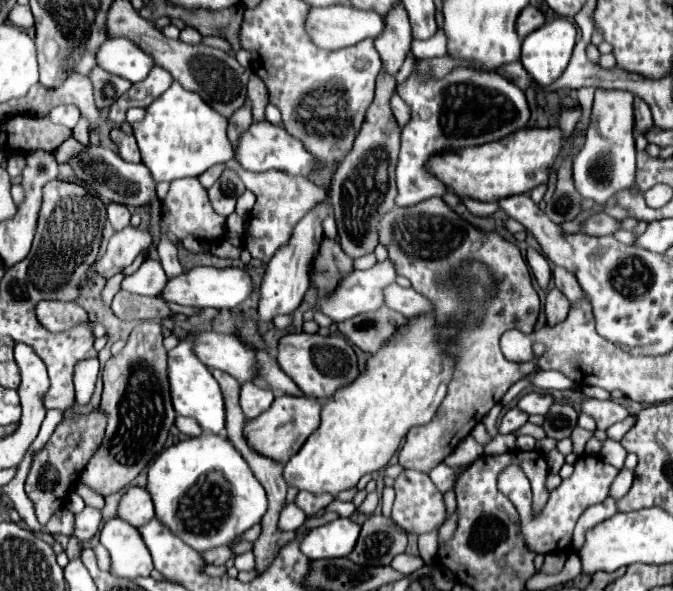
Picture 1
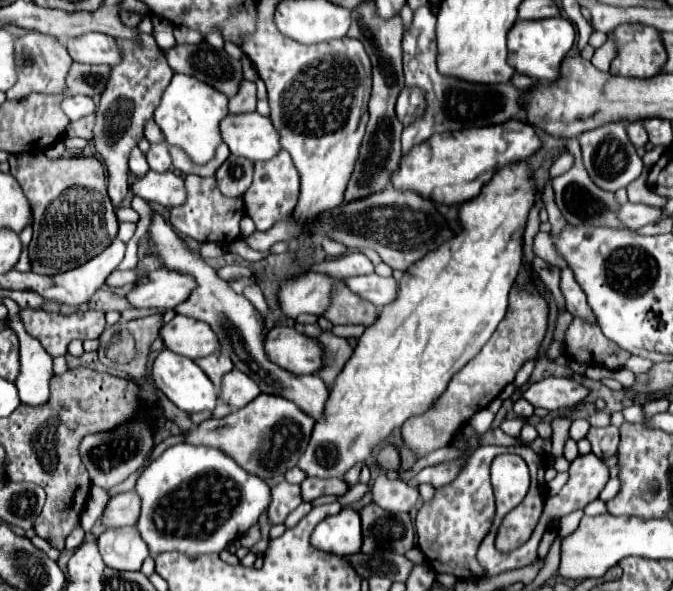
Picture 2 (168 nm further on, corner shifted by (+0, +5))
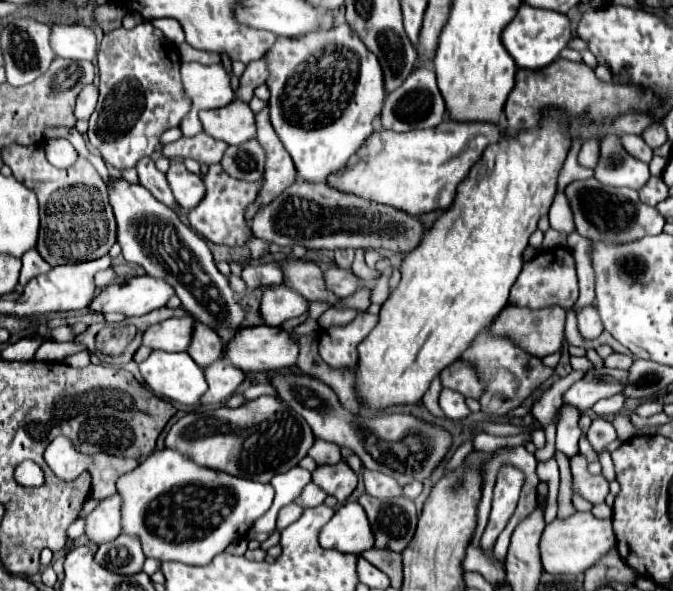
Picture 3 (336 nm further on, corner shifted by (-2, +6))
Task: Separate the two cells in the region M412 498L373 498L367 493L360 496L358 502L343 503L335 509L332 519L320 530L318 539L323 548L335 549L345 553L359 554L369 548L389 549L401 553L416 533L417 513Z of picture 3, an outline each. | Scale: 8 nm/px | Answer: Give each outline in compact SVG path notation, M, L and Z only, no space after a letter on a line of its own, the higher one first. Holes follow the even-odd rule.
M367 493L358 502L366 511L375 538L376 549L389 549L401 553L416 533L417 513L412 498L373 498Z
M345 501L335 509L332 519L320 530L318 539L323 548L359 556L374 547L375 541L366 511L356 501Z

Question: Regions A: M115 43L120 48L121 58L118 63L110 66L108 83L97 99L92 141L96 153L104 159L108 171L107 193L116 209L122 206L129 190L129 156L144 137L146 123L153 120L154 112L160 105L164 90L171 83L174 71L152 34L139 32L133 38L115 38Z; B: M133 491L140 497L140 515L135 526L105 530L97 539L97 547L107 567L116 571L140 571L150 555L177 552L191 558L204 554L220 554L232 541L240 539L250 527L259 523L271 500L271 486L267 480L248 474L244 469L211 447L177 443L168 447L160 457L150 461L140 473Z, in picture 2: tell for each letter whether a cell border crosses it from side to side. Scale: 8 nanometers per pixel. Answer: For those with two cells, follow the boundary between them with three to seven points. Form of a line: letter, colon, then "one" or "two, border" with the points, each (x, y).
A: one
B: two, border (135, 526), (137, 533), (145, 543), (150, 554)

